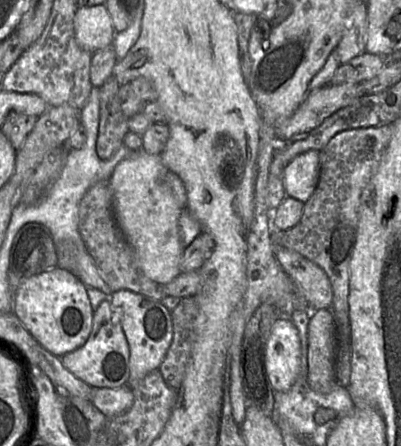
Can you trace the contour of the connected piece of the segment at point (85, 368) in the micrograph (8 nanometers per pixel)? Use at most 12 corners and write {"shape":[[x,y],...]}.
{"shape":[[109,300],[86,342],[60,359],[91,387],[127,382],[129,347]]}

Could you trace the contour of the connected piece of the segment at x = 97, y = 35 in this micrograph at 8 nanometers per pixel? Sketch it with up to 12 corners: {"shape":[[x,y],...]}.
{"shape":[[105,4],[78,7],[77,44],[92,54],[113,43]]}

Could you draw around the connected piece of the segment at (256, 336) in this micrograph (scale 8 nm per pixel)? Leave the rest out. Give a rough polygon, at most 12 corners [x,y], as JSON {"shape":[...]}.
{"shape":[[259,305],[248,319],[240,353],[246,407],[272,417],[274,390],[265,348],[284,306]]}

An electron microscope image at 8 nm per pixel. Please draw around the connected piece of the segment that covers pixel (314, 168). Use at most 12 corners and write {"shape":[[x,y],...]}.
{"shape":[[319,152],[283,169],[285,195],[305,203],[316,189]]}

